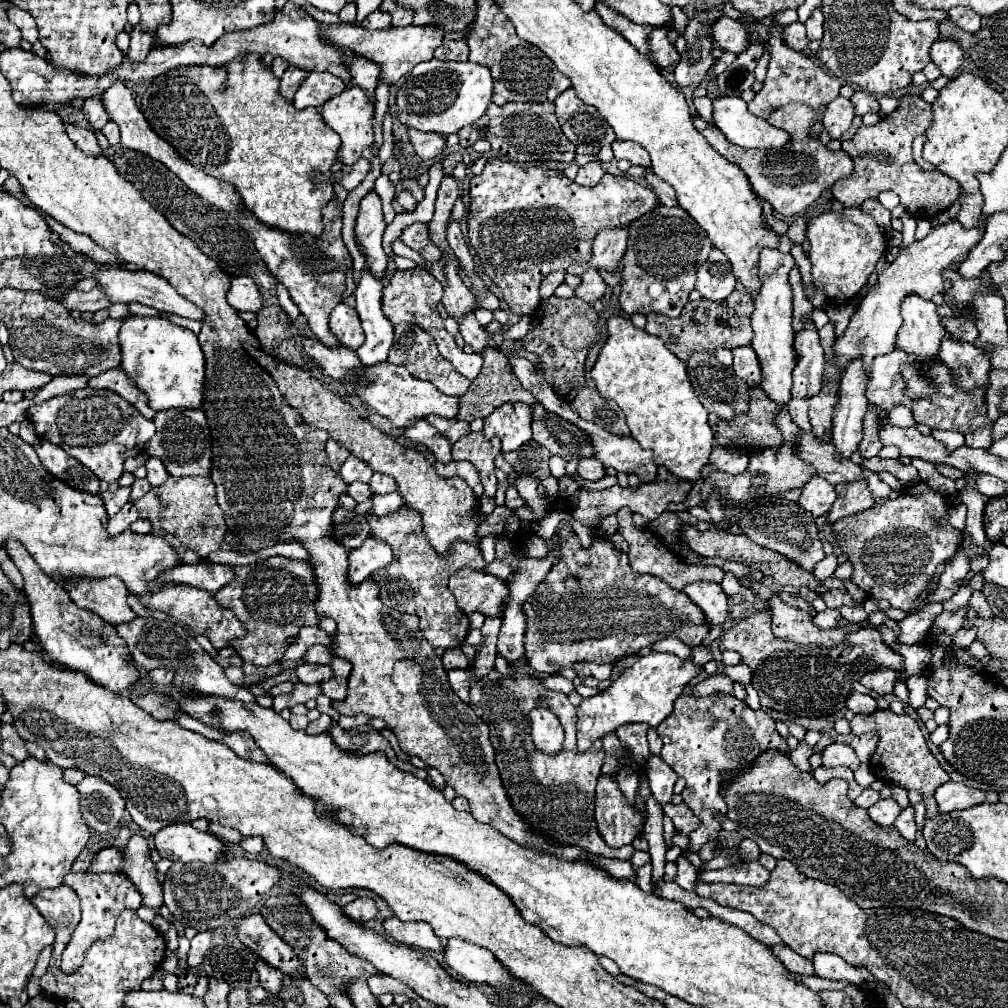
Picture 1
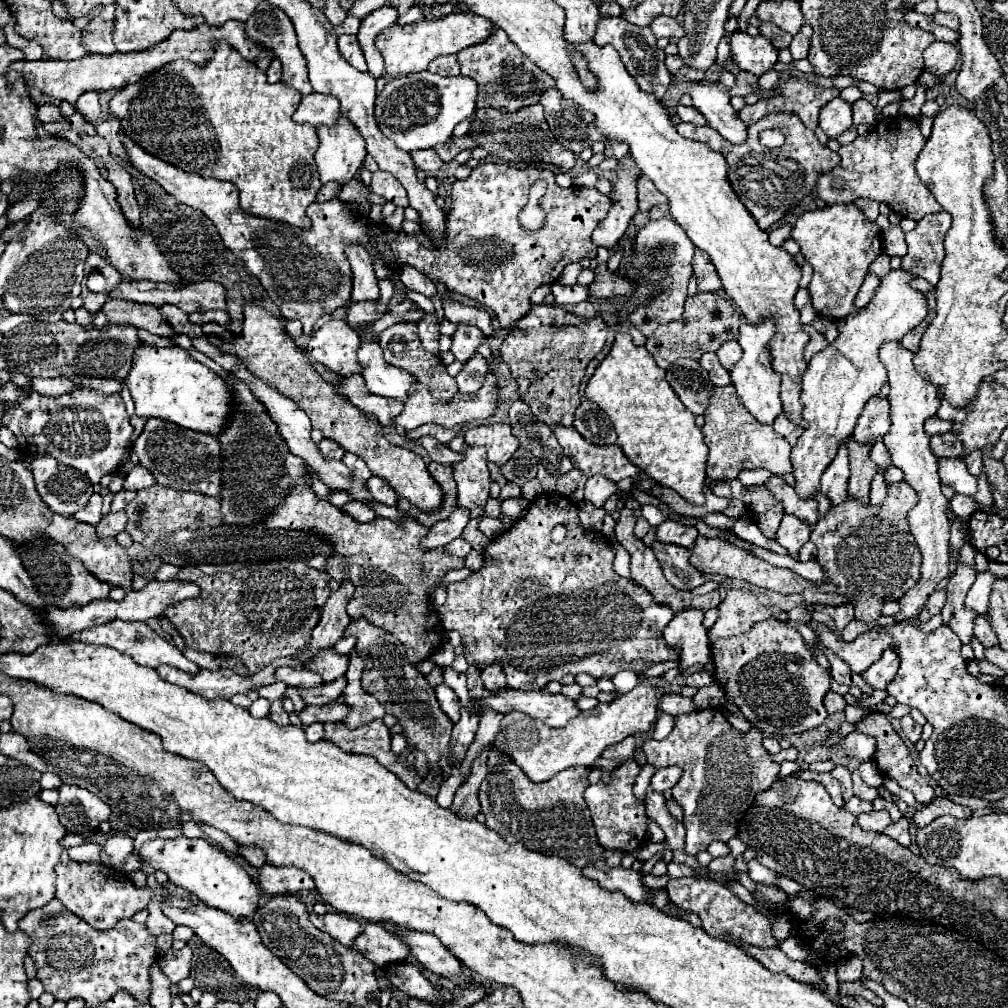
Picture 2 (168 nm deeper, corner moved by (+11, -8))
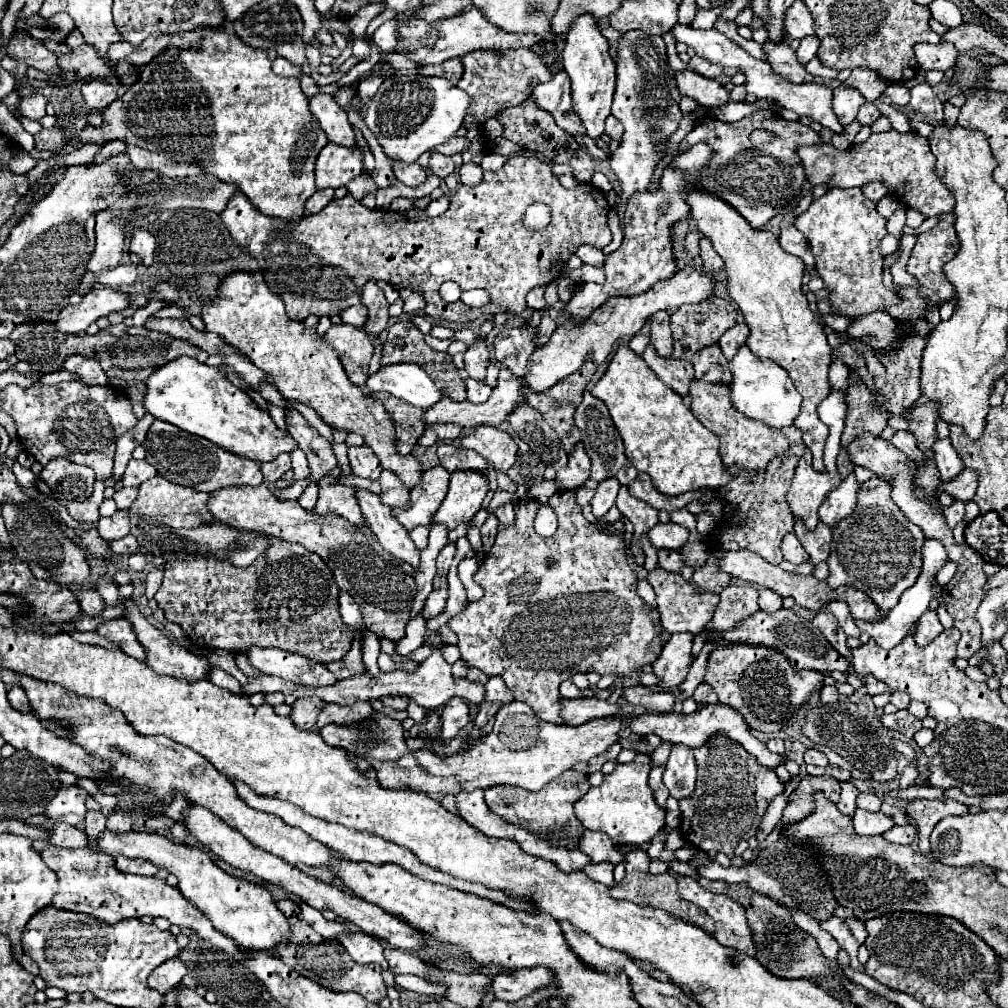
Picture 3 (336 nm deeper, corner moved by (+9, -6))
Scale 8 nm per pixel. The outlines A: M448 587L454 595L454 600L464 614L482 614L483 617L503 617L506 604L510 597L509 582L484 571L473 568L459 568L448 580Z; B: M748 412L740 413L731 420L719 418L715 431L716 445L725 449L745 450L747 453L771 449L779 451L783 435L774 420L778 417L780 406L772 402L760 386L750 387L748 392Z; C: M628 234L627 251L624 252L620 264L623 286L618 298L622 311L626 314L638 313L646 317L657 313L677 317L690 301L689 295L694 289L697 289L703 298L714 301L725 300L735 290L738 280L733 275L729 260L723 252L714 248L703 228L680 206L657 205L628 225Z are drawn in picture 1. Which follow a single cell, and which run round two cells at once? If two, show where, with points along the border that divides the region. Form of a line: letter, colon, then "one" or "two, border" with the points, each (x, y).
A: one
B: one
C: two, border (713, 247), (696, 268), (695, 288)

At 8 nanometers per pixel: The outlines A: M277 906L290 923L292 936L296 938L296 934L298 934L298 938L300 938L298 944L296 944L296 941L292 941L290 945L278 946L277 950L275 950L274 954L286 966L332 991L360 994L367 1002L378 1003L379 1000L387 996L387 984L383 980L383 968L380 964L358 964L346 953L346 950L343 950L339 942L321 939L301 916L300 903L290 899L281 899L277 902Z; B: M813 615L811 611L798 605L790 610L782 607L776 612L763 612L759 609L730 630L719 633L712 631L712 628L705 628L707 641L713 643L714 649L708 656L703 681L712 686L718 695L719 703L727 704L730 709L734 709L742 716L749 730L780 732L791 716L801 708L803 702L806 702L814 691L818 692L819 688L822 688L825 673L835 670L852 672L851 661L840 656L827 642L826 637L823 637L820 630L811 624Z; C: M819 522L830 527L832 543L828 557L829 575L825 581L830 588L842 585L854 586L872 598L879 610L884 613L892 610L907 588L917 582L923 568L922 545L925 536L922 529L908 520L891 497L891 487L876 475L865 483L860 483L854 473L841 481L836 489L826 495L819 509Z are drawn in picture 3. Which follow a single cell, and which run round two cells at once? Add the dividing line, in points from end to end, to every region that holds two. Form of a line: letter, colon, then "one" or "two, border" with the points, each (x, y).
A: one
B: two, border (714, 648), (730, 643), (763, 645), (775, 649), (794, 669), (814, 669), (823, 674)
C: two, border (861, 483), (853, 512), (831, 529)

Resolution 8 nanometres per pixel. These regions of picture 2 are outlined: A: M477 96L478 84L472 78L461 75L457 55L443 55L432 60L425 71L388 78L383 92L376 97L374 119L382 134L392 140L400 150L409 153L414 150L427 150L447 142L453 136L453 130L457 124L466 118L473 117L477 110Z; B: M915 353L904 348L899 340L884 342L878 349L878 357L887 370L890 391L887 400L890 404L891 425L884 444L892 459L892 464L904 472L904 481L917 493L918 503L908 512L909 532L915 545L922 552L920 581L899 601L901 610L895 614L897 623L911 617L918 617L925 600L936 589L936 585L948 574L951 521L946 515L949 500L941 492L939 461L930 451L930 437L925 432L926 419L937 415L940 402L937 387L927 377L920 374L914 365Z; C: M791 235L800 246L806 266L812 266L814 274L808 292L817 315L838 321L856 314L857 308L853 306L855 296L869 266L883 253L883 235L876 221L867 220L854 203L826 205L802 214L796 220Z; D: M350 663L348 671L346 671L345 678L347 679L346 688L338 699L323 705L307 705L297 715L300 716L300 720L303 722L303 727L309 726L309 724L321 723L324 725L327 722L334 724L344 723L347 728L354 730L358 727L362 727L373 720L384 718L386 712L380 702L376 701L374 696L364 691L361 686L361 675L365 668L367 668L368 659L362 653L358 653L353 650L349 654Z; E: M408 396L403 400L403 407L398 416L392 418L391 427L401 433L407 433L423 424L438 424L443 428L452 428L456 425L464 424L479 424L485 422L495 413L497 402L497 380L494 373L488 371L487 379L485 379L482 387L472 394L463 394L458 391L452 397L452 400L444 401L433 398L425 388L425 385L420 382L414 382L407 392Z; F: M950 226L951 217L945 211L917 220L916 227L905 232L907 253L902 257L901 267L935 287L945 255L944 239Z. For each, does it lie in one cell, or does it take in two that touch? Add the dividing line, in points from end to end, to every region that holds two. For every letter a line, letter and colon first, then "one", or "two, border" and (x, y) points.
A: two, border (427, 70), (441, 75), (460, 75)
B: one
C: one
D: two, border (341, 696), (351, 708), (343, 722)
E: one
F: one

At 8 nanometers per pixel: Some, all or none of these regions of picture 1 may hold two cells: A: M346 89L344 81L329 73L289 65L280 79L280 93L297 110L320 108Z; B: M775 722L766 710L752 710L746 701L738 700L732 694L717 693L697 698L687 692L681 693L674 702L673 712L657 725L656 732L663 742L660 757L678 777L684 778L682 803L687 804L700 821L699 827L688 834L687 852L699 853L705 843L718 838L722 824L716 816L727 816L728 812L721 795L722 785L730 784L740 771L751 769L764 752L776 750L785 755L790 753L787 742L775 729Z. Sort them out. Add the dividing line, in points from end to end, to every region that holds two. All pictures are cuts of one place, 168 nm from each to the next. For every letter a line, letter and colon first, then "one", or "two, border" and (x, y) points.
A: two, border (308, 71), (294, 92), (292, 101)
B: one

